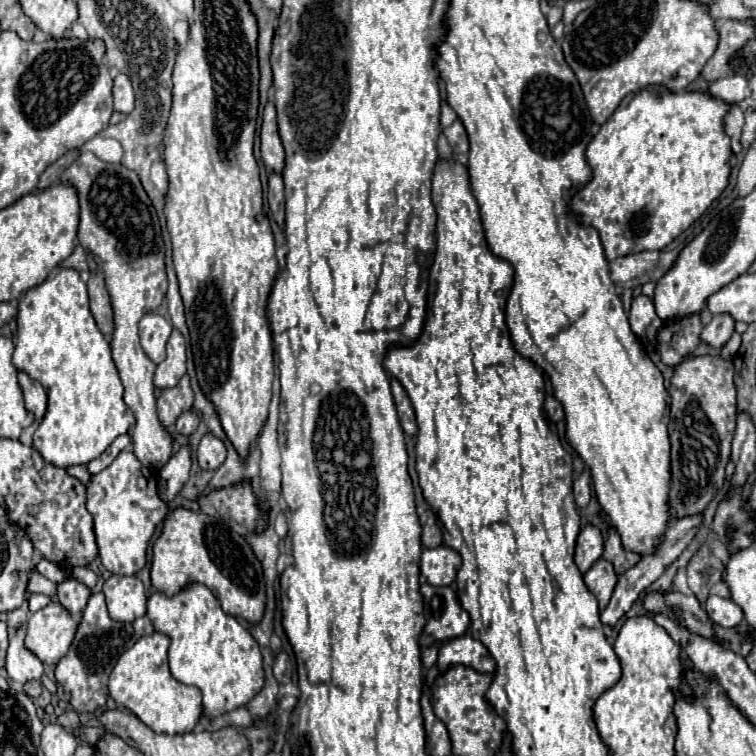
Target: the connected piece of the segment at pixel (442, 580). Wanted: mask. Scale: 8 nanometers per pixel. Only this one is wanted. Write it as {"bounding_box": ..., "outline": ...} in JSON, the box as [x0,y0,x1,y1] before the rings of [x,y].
{"bounding_box":[421,546,461,586],"outline":[[[447,546],[425,548],[421,554],[421,574],[431,586],[449,586],[461,566],[461,556]]]}

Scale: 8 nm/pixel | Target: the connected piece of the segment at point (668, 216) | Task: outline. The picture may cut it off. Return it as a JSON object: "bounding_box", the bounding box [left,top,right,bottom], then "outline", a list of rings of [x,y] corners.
{"bounding_box":[571,86,731,260],"outline":[[[651,86],[645,88],[637,94],[629,94],[627,98],[623,98],[623,102],[619,104],[619,108],[613,112],[613,116],[601,126],[601,130],[595,134],[595,138],[589,142],[587,146],[587,162],[593,170],[593,180],[581,190],[577,192],[577,196],[571,200],[571,210],[575,214],[581,216],[581,222],[585,226],[593,226],[597,228],[599,236],[601,236],[601,244],[605,248],[607,260],[615,260],[617,256],[627,256],[629,252],[641,252],[641,250],[663,250],[669,242],[673,242],[679,234],[683,234],[709,206],[715,198],[721,196],[721,192],[727,188],[729,184],[729,174],[731,174],[731,138],[725,132],[725,116],[729,112],[731,104],[717,100],[715,96],[711,96],[709,92],[699,92],[699,90],[683,90],[683,92],[673,92],[665,86]]]}

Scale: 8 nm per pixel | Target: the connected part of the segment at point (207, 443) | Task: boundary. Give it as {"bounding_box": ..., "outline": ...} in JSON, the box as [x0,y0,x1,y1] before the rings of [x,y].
{"bounding_box":[197,434,225,470],"outline":[[[207,434],[197,450],[197,462],[203,470],[217,470],[225,462],[225,446],[213,434]]]}

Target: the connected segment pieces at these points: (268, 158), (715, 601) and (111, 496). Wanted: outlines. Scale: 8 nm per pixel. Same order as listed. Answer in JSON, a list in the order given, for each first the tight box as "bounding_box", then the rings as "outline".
[{"bounding_box":[261,100,285,172],"outline":[[[269,100],[263,112],[263,124],[261,124],[261,158],[267,168],[281,172],[285,166],[285,152],[283,144],[277,132],[277,112],[275,104]]]},{"bounding_box":[705,596,743,628],"outline":[[[709,596],[705,602],[705,610],[709,614],[709,618],[723,626],[723,628],[737,628],[743,620],[743,612],[741,608],[729,600],[729,598],[721,598],[721,596]]]},{"bounding_box":[87,450,167,574],"outline":[[[131,450],[119,452],[109,468],[91,476],[87,488],[87,510],[93,516],[99,558],[113,574],[135,574],[145,566],[147,542],[167,514],[167,504],[157,494],[157,476],[143,466]]]}]

